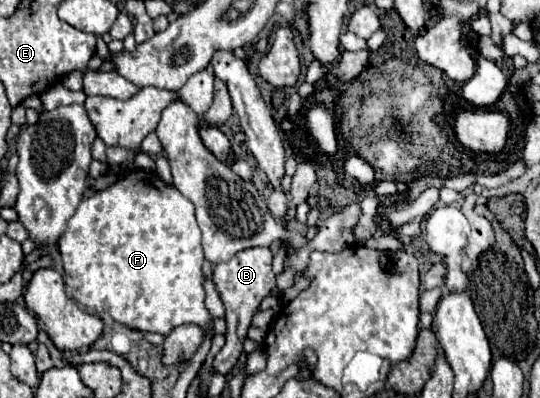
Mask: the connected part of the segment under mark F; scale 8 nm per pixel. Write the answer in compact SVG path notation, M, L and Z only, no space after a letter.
M130 165L122 171L116 183L82 199L76 213L70 217L60 239L60 259L66 273L64 283L74 301L98 315L106 313L128 329L168 335L182 323L204 327L212 317L204 307L204 253L200 237L202 233L190 199L186 199L174 185L164 183L154 171Z

